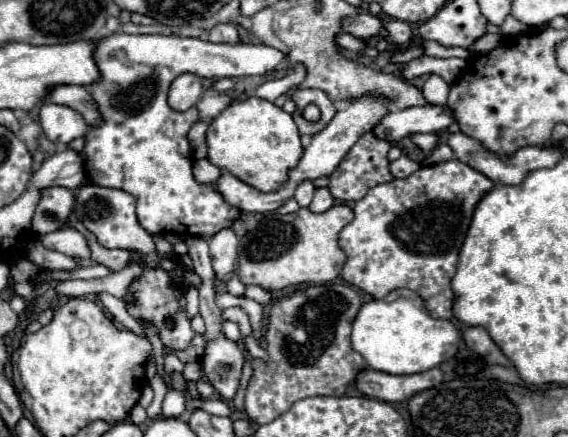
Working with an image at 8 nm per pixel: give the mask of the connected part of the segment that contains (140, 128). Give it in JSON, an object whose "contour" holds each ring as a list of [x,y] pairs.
{"contour":[[[112,33],[102,39],[96,47],[96,63],[100,69],[100,81],[90,85],[90,93],[100,107],[102,125],[92,127],[86,135],[86,147],[82,155],[86,157],[86,175],[92,183],[100,187],[118,187],[138,201],[138,223],[150,233],[176,233],[180,237],[198,235],[212,237],[220,229],[228,227],[232,219],[238,217],[238,209],[230,207],[222,195],[216,191],[216,185],[200,185],[192,175],[192,151],[188,143],[188,129],[198,121],[198,111],[174,111],[166,103],[166,95],[170,83],[182,73],[196,73],[204,79],[220,79],[220,77],[246,77],[246,75],[268,75],[272,73],[284,59],[286,53],[256,43],[208,43],[194,37],[176,37],[176,35],[128,35],[128,33]]]}

